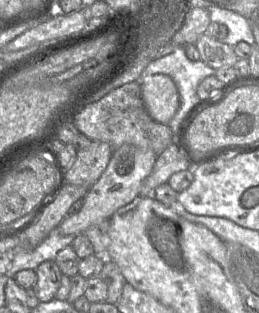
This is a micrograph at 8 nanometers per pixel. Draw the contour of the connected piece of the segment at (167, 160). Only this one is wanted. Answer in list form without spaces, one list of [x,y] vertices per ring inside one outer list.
[[[173,142],[158,155],[151,173],[141,185],[139,197],[154,198],[155,189],[167,183],[171,175],[182,170],[188,170],[188,163]]]

